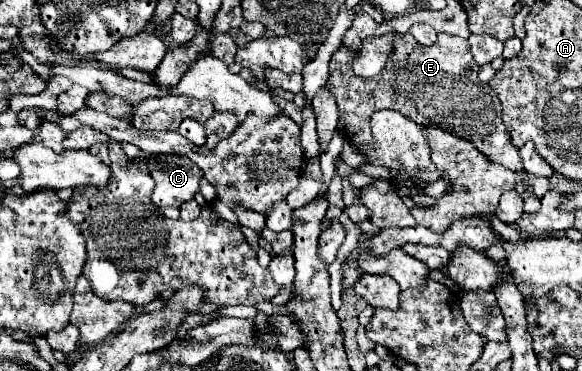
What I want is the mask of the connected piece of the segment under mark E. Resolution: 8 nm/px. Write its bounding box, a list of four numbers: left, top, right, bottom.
[329,33,525,173]

